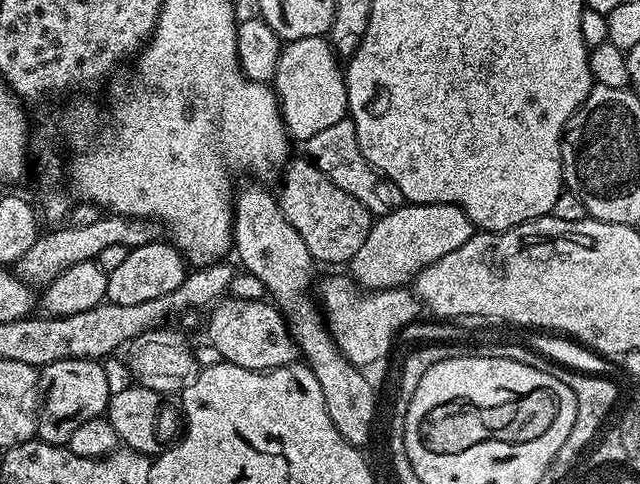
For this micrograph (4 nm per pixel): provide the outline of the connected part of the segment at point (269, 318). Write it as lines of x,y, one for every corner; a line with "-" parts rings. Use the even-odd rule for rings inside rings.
224,297
210,308
209,314
206,342
217,349
224,363
241,365
241,369
250,371
272,371
274,367
290,367
300,358
291,328
274,302

